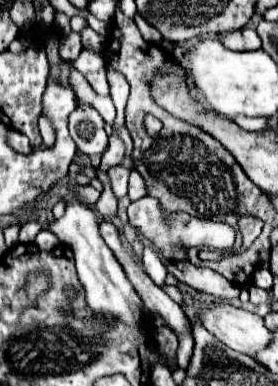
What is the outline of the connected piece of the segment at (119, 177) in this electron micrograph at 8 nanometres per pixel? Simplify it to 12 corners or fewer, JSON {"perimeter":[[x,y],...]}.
{"perimeter":[[113,166],[109,170],[111,188],[117,198],[127,194],[131,168]]}

